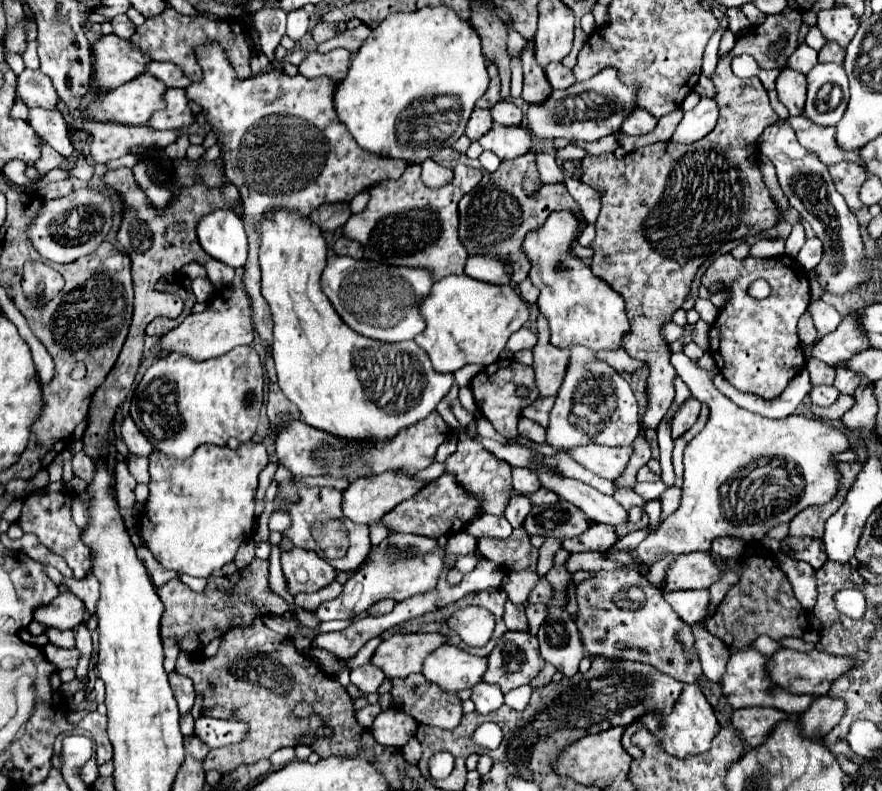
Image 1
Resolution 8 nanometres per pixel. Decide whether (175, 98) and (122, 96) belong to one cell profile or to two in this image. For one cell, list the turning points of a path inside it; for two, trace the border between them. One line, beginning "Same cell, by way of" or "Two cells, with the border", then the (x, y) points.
Two cells, with the border (146, 125), (151, 115), (164, 107), (162, 96), (165, 89), (168, 88)

